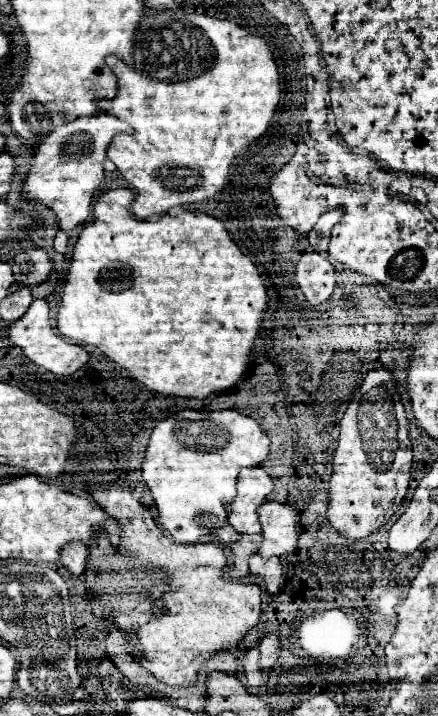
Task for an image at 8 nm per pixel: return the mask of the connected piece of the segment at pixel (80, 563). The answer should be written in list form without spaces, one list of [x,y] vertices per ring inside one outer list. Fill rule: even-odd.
[[[68,542],[66,546],[62,546],[62,564],[74,576],[82,576],[84,574],[86,558],[88,558],[88,548],[82,542]]]

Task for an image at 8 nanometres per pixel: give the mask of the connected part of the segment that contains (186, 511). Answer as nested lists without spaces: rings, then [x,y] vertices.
[[[182,410],[154,428],[148,438],[144,462],[142,462],[142,480],[148,486],[154,504],[158,508],[158,516],[162,528],[180,544],[198,544],[204,536],[214,534],[218,528],[228,524],[228,512],[224,502],[236,496],[236,480],[242,468],[258,466],[268,458],[270,440],[262,432],[256,420],[236,412],[236,410],[218,410],[218,412],[204,412],[204,410]]]

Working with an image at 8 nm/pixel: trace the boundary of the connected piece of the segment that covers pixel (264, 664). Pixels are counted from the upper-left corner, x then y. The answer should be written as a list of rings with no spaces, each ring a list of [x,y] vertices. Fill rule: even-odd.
[[[274,634],[274,636],[264,638],[260,642],[258,650],[260,650],[260,662],[258,662],[260,670],[270,670],[274,666],[274,662],[278,660],[278,654],[280,654],[280,640],[278,640],[278,636]]]

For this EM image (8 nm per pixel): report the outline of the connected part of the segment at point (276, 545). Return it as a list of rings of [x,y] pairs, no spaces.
[[[264,502],[258,508],[258,518],[262,524],[262,544],[256,548],[256,554],[270,558],[282,556],[296,550],[298,546],[298,528],[296,528],[296,510],[280,502]]]

